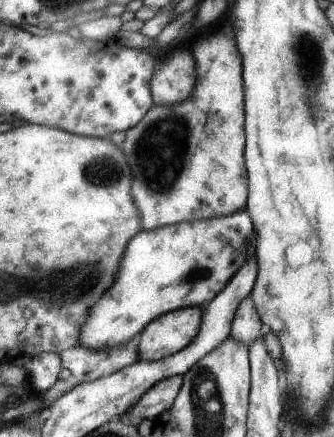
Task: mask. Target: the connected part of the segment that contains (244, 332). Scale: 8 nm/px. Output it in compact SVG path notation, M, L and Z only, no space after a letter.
M250 292L237 305L228 337L233 343L241 343L248 348L253 341L257 341L265 332L266 328L260 322L257 310L253 301L251 301Z

